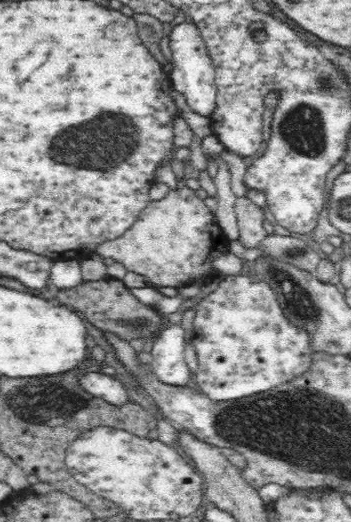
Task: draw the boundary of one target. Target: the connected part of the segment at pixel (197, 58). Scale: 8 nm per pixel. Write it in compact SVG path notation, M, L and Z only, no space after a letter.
M190 20L176 25L170 35L172 72L167 73L174 90L184 95L192 111L206 118L214 112L216 101L215 70L211 65L205 44L198 28Z

